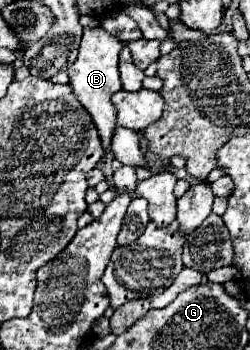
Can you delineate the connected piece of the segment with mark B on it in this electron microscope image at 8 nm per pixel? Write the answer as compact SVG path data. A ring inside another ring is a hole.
M85 27L83 39L79 45L79 57L69 69L69 85L73 87L75 97L83 103L83 107L95 119L95 125L99 129L105 149L111 145L111 135L117 127L115 123L117 111L111 101L111 95L121 89L121 79L119 79L119 69L117 69L121 49L123 49L123 43L117 37L109 35L103 27Z

